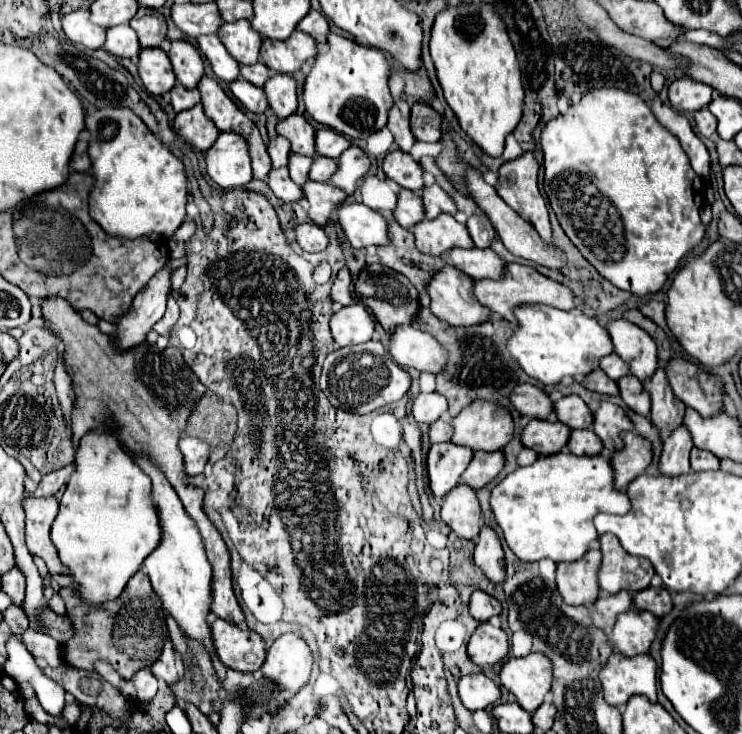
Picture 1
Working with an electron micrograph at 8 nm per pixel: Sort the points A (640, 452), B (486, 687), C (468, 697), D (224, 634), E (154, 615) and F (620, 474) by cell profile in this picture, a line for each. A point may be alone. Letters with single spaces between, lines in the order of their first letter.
A F
B C
D
E

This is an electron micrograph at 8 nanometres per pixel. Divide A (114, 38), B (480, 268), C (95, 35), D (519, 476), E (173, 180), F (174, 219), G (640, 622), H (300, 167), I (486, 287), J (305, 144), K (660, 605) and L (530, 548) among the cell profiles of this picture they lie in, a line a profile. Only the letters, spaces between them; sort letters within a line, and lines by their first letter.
A
B
C
D L
E F
G
H
I
J
K

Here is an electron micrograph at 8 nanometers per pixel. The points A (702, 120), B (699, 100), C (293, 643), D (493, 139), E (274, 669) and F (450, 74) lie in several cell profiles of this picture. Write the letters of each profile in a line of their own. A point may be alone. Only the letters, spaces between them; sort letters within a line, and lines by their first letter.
A
B
C E
D F

